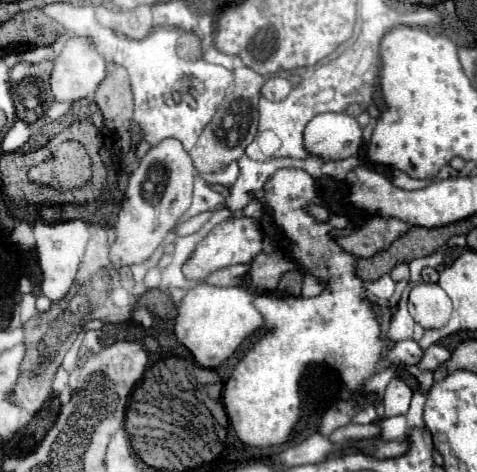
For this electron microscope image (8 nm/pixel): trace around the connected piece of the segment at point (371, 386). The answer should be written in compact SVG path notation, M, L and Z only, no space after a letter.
M386 369L386 371L374 375L374 377L368 381L366 387L364 387L364 391L376 393L376 395L378 395L378 403L380 403L380 395L384 395L384 389L386 389L386 385L390 383L392 377L394 377L394 369Z

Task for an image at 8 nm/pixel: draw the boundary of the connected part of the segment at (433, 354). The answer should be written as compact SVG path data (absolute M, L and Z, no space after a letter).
M430 345L428 349L424 349L424 355L422 355L418 367L422 371L434 371L436 365L448 361L448 357L450 357L450 351L448 349L444 349L440 345Z

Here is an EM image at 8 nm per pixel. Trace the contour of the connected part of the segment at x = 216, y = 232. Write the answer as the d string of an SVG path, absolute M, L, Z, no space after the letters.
M240 217L240 219L228 219L220 225L216 225L194 249L194 253L190 255L190 259L184 263L182 271L186 279L194 279L194 281L204 281L210 273L222 269L222 267L230 267L230 265L238 265L238 263L250 263L252 257L256 253L262 251L262 233L258 227L258 221L248 219L248 217Z

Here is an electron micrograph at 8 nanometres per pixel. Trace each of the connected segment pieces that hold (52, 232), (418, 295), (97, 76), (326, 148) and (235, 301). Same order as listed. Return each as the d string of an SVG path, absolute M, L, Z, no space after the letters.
M38 221L34 225L34 235L36 235L36 243L38 243L38 261L40 261L40 269L42 269L42 293L52 301L62 301L66 297L66 293L70 291L78 265L84 257L86 251L86 243L90 239L90 225L84 221L66 221L66 223L54 223L48 225L44 221Z
M420 283L410 291L410 315L424 329L440 329L452 315L452 301L436 283Z
M74 37L74 39L68 39L64 51L60 53L60 57L54 63L50 87L52 87L56 101L74 103L84 97L92 97L96 91L96 85L104 79L104 73L106 73L106 59L96 51L92 41L84 39L84 37Z
M322 113L322 115L316 115L308 123L308 129L304 131L304 145L308 145L308 149L312 149L312 155L322 157L324 161L346 159L360 151L362 127L358 125L358 121L354 117L350 117L346 113Z
M208 283L194 285L180 301L178 315L174 319L174 335L178 343L194 355L200 367L216 369L238 349L244 337L264 325L260 313L252 305L252 299L254 295L244 287L214 287Z

